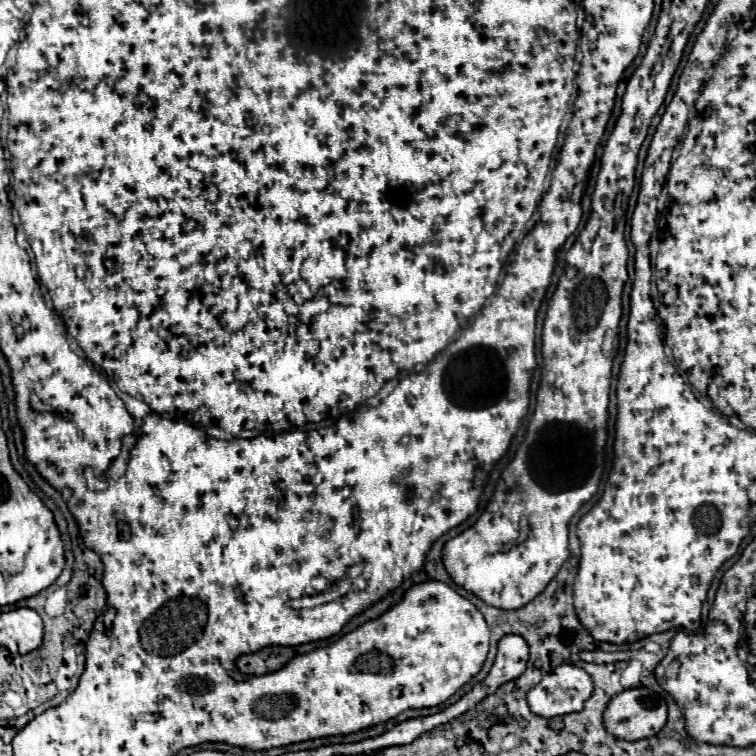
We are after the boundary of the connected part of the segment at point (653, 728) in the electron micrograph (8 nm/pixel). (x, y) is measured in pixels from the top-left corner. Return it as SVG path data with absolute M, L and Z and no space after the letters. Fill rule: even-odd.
M632 688L632 690L624 690L624 692L616 694L608 702L608 708L604 712L604 726L616 738L634 742L634 740L650 738L650 736L658 734L664 728L666 718L668 718L666 702L656 692L652 692L650 688Z

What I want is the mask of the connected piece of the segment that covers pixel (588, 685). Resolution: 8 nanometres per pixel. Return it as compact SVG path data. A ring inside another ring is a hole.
M564 664L552 670L536 684L526 700L534 714L554 718L560 714L578 712L592 694L592 678L578 666Z

